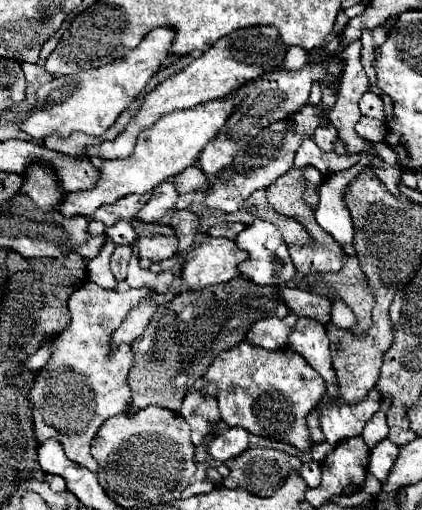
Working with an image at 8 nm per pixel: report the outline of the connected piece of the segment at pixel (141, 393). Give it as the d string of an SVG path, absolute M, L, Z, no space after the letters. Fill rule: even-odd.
M235 277L227 281L227 285L209 285L207 289L199 289L199 293L191 293L191 289L187 289L183 291L183 303L177 299L175 305L177 305L175 311L169 311L173 307L167 307L167 305L159 307L153 319L149 321L147 331L131 343L135 359L133 359L133 367L131 367L127 381L131 387L133 399L127 405L127 411L139 411L139 409L145 409L147 405L159 405L171 411L179 411L187 389L199 377L207 373L209 365L221 351L239 345L247 337L247 331L251 329L253 323L265 317L273 317L273 315L275 317L289 315L289 309L285 307L285 303L281 301L277 293L277 287L261 287L243 277Z

